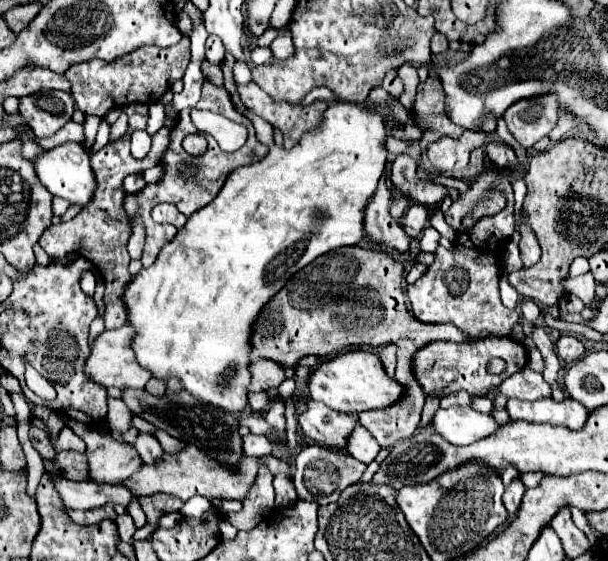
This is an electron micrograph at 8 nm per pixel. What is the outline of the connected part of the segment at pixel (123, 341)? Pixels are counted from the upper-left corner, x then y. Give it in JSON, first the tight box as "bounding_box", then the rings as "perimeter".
{"bounding_box":[84,325,150,391],"perimeter":[[[130,325],[118,327],[118,329],[106,329],[102,331],[90,345],[90,355],[84,363],[84,373],[90,381],[102,385],[102,387],[118,387],[120,391],[124,389],[142,389],[148,379],[150,379],[150,371],[138,367],[134,353],[130,351],[130,339],[134,337],[134,329]]]}

